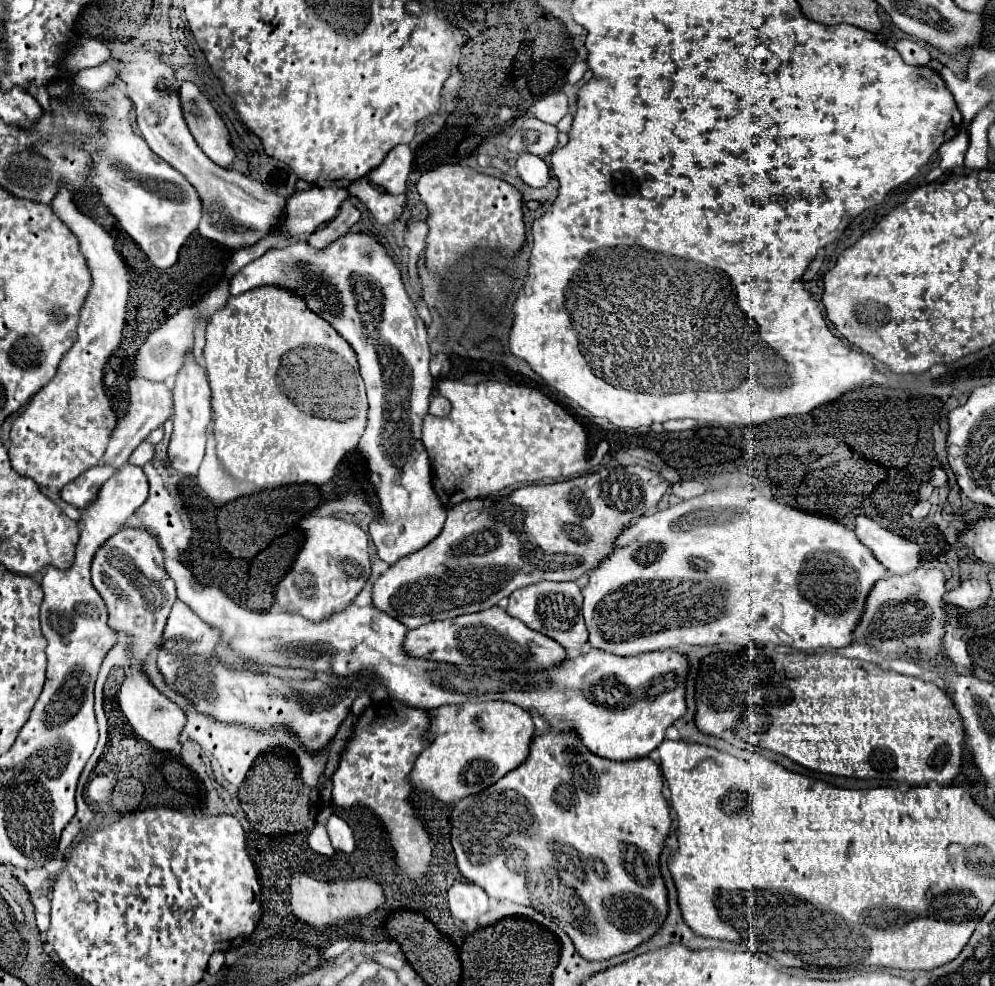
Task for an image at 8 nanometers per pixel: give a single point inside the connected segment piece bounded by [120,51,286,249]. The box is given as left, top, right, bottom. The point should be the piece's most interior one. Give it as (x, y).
(238, 211)

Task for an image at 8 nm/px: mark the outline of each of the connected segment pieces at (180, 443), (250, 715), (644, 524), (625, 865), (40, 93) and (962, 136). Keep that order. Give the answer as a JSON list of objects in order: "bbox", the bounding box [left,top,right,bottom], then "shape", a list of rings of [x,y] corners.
[{"bbox":[168,355,212,475],"shape":[[[186,355],[186,363],[176,377],[174,387],[174,431],[170,435],[168,457],[176,471],[184,475],[196,475],[206,449],[206,427],[212,419],[212,391],[206,381],[206,371],[200,367],[192,355]]]},{"bbox":[158,601,364,751],"shape":[[[176,601],[158,647],[158,669],[166,677],[166,683],[190,697],[198,711],[214,715],[224,723],[242,723],[254,729],[288,723],[308,751],[320,751],[336,735],[338,725],[350,711],[354,691],[364,685],[362,679],[332,677],[332,683],[324,683],[324,677],[312,681],[282,681],[270,675],[228,671],[220,663],[212,667],[212,659],[216,659],[214,647],[218,641],[218,629],[208,627],[186,603]]]},{"bbox":[582,487,890,657],"shape":[[[724,487],[724,489],[706,491],[704,495],[688,499],[688,501],[680,501],[676,505],[670,505],[664,511],[642,515],[630,527],[626,527],[618,535],[610,555],[602,559],[588,573],[588,583],[582,589],[582,597],[584,597],[582,609],[584,609],[584,619],[586,619],[592,647],[614,653],[614,655],[628,657],[628,655],[654,651],[654,649],[676,649],[678,645],[720,645],[720,643],[726,643],[726,639],[710,639],[710,583],[722,583],[722,587],[726,587],[726,595],[730,595],[730,599],[738,599],[738,619],[742,619],[742,639],[750,639],[746,631],[754,631],[754,645],[774,645],[774,647],[784,647],[784,649],[794,649],[794,651],[816,651],[818,647],[840,649],[850,643],[850,633],[858,623],[858,615],[862,613],[862,603],[870,587],[874,585],[874,581],[886,577],[888,573],[890,571],[882,567],[882,563],[856,537],[856,533],[848,529],[846,525],[842,525],[840,521],[806,513],[802,509],[782,505],[774,499],[766,499],[756,489]]]},{"bbox":[452,729,670,961],"shape":[[[550,729],[544,735],[536,735],[530,743],[530,755],[522,765],[512,769],[508,775],[498,779],[494,785],[484,789],[478,795],[462,799],[454,811],[452,811],[452,847],[456,853],[456,863],[460,873],[480,885],[488,893],[490,910],[497,907],[501,902],[508,905],[508,899],[520,905],[530,905],[542,915],[550,917],[554,923],[558,923],[568,937],[572,939],[576,951],[590,959],[590,961],[602,961],[620,953],[626,953],[634,947],[638,947],[642,941],[648,941],[654,931],[662,925],[662,919],[666,919],[668,905],[666,905],[666,887],[658,869],[658,855],[662,851],[662,841],[668,837],[670,831],[670,813],[668,813],[668,803],[662,795],[662,773],[660,765],[652,761],[650,757],[634,759],[634,761],[610,761],[594,755],[592,751],[586,751],[586,745],[582,739],[576,735],[576,731],[556,731]]]},{"bbox":[28,82,50,109],"shape":[[[30,82],[28,92],[46,109],[50,109],[50,95],[44,87],[37,87],[34,82]]]},{"bbox":[938,129,969,171],"shape":[[[964,129],[949,141],[945,142],[938,150],[940,155],[940,169],[950,171],[964,165],[964,155],[969,147],[969,137]]]}]

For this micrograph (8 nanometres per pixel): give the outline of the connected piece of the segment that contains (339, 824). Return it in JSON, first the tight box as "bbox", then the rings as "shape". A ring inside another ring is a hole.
{"bbox":[326,815,354,853],"shape":[[[332,815],[328,819],[326,827],[328,827],[328,835],[330,835],[330,841],[336,851],[342,851],[342,853],[354,851],[354,833],[344,819],[340,819],[338,815]]]}

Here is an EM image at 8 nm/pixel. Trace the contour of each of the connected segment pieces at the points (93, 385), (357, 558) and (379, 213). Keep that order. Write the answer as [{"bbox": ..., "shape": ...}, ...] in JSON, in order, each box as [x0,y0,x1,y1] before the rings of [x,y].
[{"bbox":[8,187,130,489],"shape":[[[66,187],[58,191],[52,207],[80,239],[80,251],[86,255],[92,271],[92,291],[80,313],[76,343],[62,357],[54,379],[44,385],[32,397],[30,405],[14,419],[8,453],[12,467],[20,475],[32,477],[38,485],[62,489],[80,473],[102,461],[110,433],[116,427],[116,413],[104,393],[102,377],[108,357],[122,341],[130,273],[124,259],[116,253],[110,235],[74,207]]]},{"bbox":[274,510,370,621],"shape":[[[317,510],[305,515],[298,525],[304,541],[292,567],[274,589],[274,603],[286,613],[298,613],[310,621],[324,621],[336,611],[344,611],[370,577],[368,533],[340,517],[320,516]]]},{"bbox":[347,177,406,223],"shape":[[[366,177],[352,183],[347,190],[350,197],[357,197],[368,207],[368,211],[374,215],[374,219],[378,223],[392,223],[392,221],[400,219],[404,213],[406,195],[380,193],[368,183]]]}]

